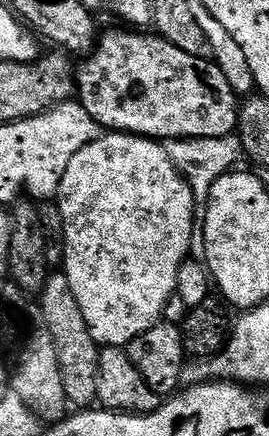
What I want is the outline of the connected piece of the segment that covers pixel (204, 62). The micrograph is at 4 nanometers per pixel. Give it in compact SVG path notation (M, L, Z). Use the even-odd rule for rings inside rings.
M126 29L128 31L108 31L99 36L98 42L92 48L88 59L84 64L77 66L74 71L74 78L78 88L78 102L84 106L86 113L90 113L90 117L94 117L94 121L99 123L101 128L107 129L112 133L127 133L129 135L143 135L146 139L154 139L157 141L175 141L177 139L209 139L210 137L222 138L223 135L231 135L237 130L240 113L238 110L237 93L230 87L226 76L222 73L222 69L211 58L204 55L191 55L186 53L186 49L178 49L178 45L174 45L170 40L165 39L159 33L151 33L152 35L143 35L144 31L140 29Z

